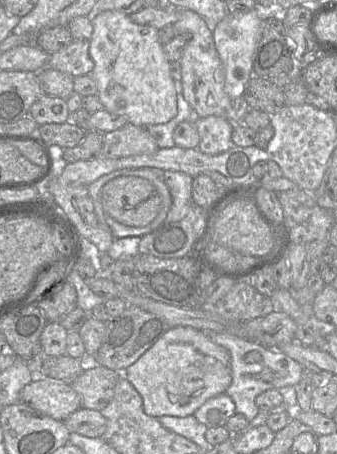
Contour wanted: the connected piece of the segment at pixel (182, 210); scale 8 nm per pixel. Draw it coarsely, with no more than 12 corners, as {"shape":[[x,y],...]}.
{"shape":[[165,171],[173,204],[166,219],[183,219],[192,202],[193,177]]}

